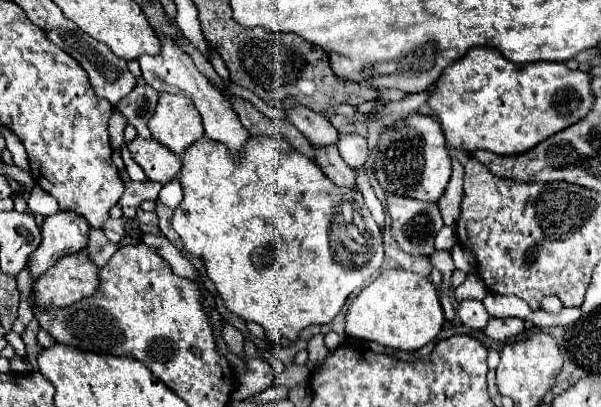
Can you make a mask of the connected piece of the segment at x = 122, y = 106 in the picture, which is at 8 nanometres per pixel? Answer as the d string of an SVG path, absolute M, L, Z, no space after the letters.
M143 84L143 86L135 86L133 92L117 104L117 108L123 112L127 122L137 128L141 138L151 138L149 128L147 128L147 120L153 116L153 110L157 106L157 98L159 98L159 92L153 90L151 86Z

